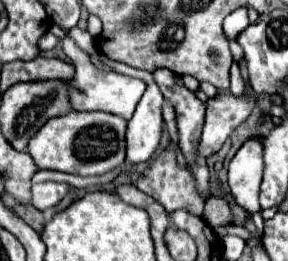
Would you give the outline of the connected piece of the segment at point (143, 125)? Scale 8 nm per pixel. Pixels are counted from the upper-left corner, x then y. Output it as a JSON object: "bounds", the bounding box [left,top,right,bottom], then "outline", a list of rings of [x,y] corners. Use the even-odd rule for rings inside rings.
{"bounds":[102,57,164,163],"outline":[[[102,57],[102,63],[108,65],[112,71],[138,77],[148,85],[146,93],[142,95],[134,111],[134,117],[128,121],[128,133],[126,133],[126,159],[130,163],[146,163],[154,157],[162,137],[162,125],[164,125],[162,93],[148,71],[140,71],[106,57]]]}

